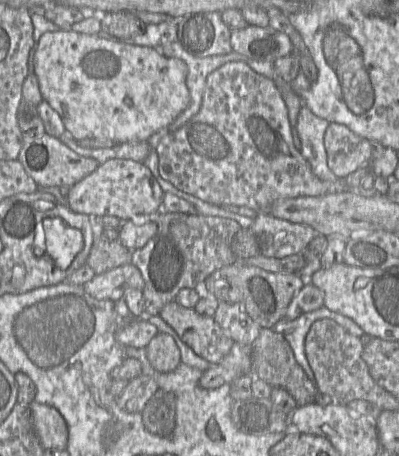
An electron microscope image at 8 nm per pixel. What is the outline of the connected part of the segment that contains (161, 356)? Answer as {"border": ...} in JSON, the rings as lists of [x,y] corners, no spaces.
{"border":[[[157,333],[146,347],[151,366],[158,372],[174,371],[181,363],[181,354],[174,339],[166,333]]]}

